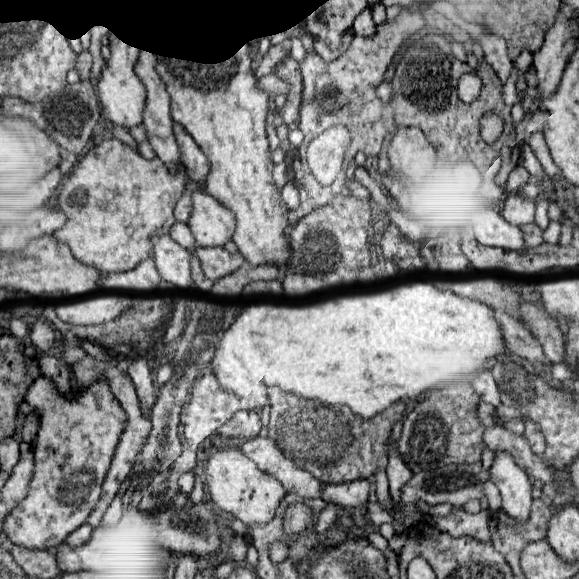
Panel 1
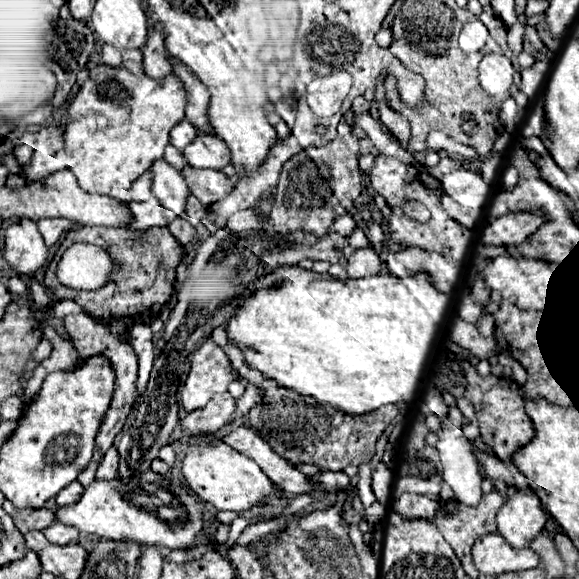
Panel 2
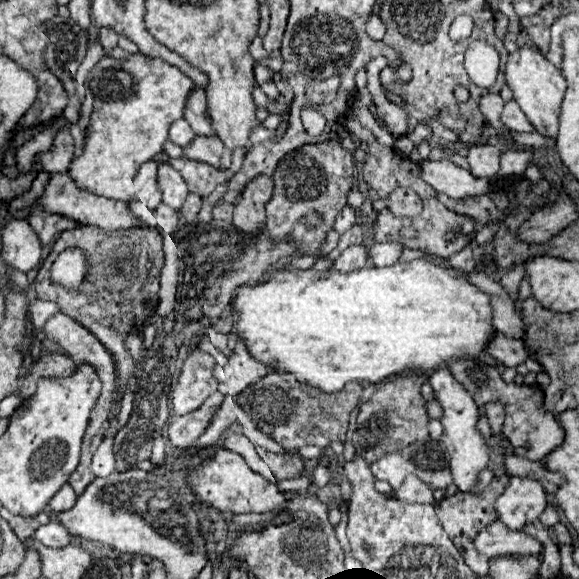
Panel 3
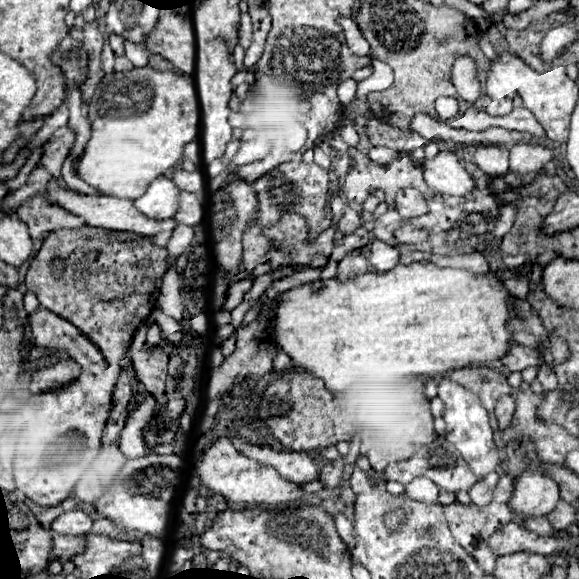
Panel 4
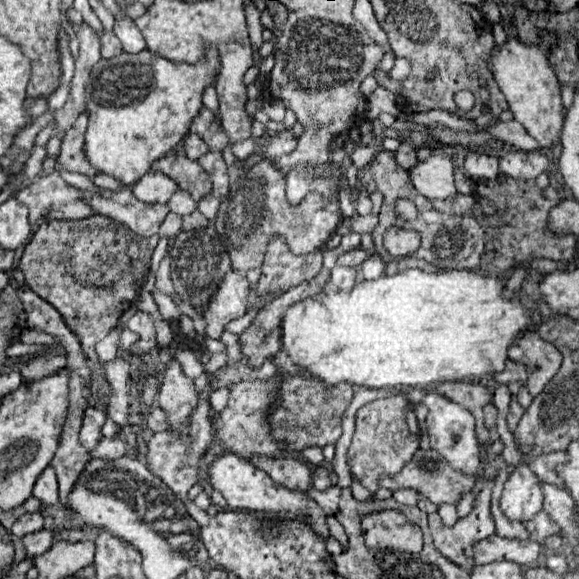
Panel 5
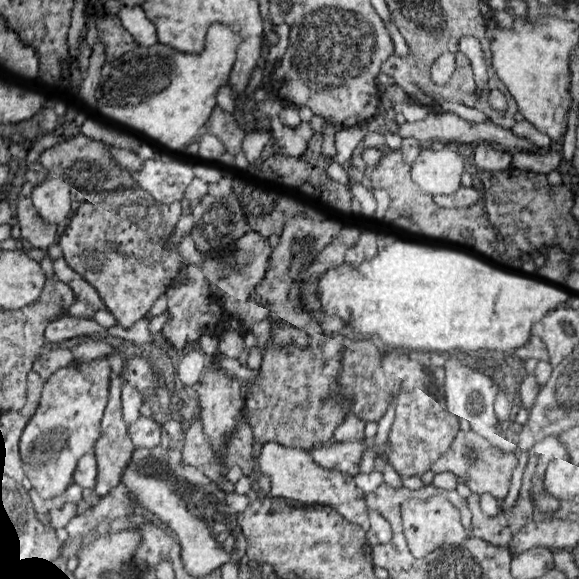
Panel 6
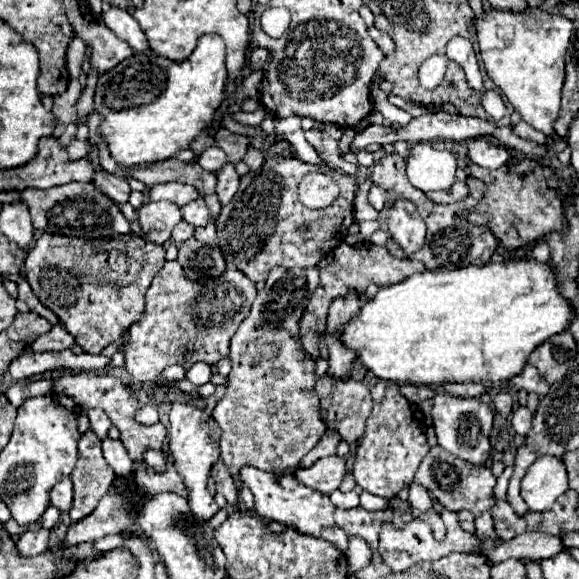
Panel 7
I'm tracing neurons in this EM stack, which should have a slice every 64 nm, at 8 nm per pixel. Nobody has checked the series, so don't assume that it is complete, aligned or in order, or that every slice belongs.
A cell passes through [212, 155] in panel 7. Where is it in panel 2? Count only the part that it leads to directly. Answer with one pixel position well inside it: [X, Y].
[181, 137]

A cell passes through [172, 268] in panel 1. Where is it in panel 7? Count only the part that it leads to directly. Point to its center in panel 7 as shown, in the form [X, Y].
[196, 213]

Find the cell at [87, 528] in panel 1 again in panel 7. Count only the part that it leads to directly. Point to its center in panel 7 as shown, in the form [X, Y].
[62, 495]

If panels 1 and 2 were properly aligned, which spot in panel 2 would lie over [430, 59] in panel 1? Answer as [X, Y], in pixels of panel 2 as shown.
[434, 11]

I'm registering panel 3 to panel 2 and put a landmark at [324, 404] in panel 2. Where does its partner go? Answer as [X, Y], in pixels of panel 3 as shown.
[297, 386]

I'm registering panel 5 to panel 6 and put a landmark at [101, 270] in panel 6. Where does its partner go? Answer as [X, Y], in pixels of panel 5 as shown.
[58, 291]

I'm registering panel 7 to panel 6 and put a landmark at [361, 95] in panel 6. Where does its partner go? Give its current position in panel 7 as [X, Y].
[353, 103]

